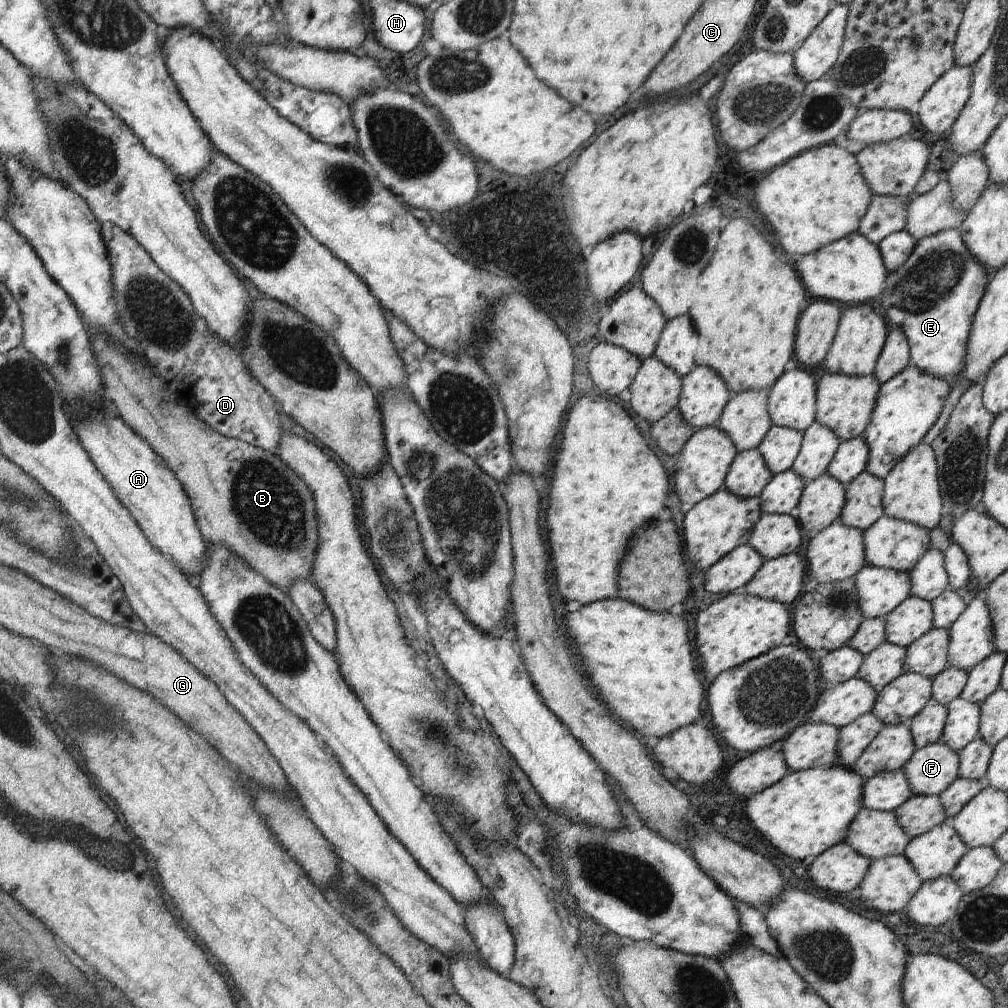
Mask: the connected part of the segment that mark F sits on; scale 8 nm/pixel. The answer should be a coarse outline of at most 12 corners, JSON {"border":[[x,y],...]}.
{"border":[[935,742],[903,766],[914,795],[939,796],[959,776],[959,753]]}

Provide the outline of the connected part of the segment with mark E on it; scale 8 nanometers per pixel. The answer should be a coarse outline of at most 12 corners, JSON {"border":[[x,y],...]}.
{"border":[[958,229],[887,274],[912,366],[963,373],[988,273]]}

